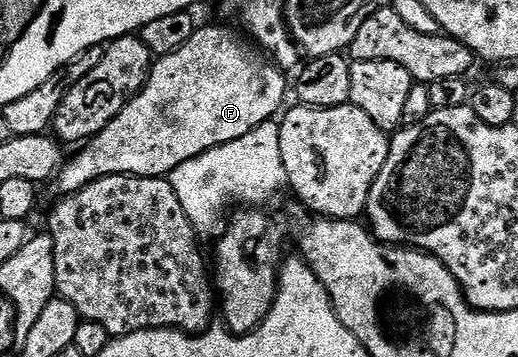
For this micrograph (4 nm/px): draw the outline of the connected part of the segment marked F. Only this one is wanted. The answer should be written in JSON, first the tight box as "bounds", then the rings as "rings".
{"bounds":[55,25,286,194],"rings":[[[221,25],[199,27],[179,51],[156,58],[145,88],[127,102],[123,111],[119,111],[97,137],[78,148],[81,150],[62,164],[55,178],[58,194],[77,193],[100,177],[168,178],[173,169],[187,163],[187,159],[195,159],[217,145],[243,139],[243,135],[255,131],[263,122],[274,120],[286,104],[286,74],[260,48],[244,45],[242,34],[233,29],[224,29]]]}

